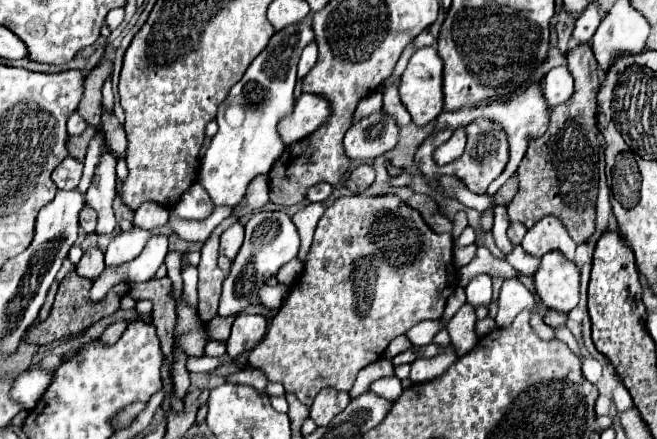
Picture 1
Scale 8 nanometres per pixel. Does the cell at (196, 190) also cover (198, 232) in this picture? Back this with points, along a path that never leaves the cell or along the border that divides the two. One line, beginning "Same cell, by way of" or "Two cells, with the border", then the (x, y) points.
Two cells, with the border (170, 212), (174, 213), (176, 218), (180, 220), (200, 221), (206, 220), (214, 211), (215, 206)

